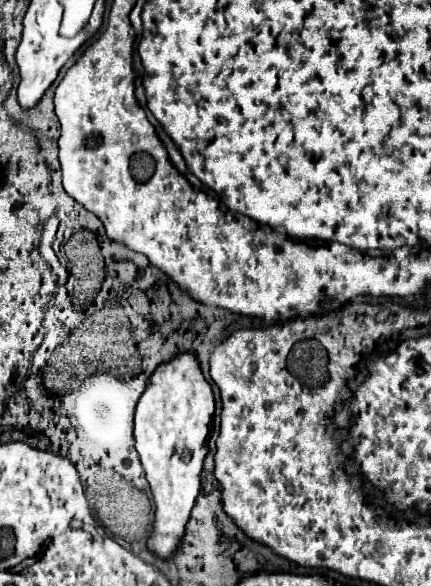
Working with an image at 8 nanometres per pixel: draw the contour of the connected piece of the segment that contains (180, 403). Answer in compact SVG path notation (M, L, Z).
M180 353L156 367L138 399L134 437L146 479L156 505L154 531L148 547L162 559L172 557L190 519L192 503L200 491L202 461L208 453L208 427L214 415L214 393L204 379L194 353Z

